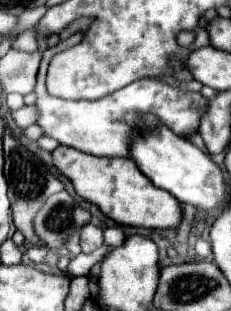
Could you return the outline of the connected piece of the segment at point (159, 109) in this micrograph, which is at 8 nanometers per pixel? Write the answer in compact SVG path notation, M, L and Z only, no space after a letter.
M75 34L69 36L67 40L61 40L55 48L49 48L43 52L43 60L37 74L37 86L35 86L35 94L37 94L35 108L39 114L37 124L41 126L43 136L55 138L63 146L71 146L79 152L93 154L93 156L129 156L129 134L137 126L139 114L155 114L157 118L163 120L163 124L167 124L179 136L185 132L197 132L199 118L203 114L203 106L207 104L207 100L199 92L179 94L177 88L171 88L155 78L135 80L133 84L93 102L89 100L73 102L73 100L49 96L45 90L45 74L47 74L49 60L59 50L65 50L73 44L75 44Z

